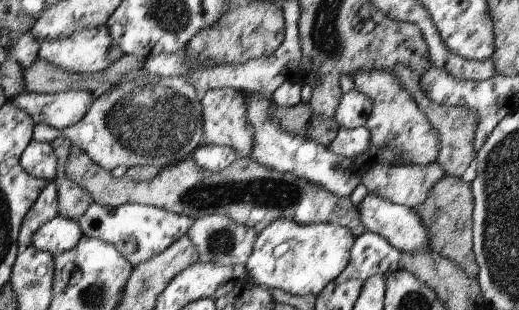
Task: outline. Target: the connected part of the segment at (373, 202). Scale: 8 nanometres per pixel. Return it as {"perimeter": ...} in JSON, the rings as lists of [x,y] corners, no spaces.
{"perimeter":[[[371,193],[366,196],[357,208],[360,214],[360,221],[365,230],[380,234],[401,253],[418,253],[424,248],[424,245],[430,248],[430,230],[424,226],[422,218],[417,211],[403,205],[396,205]]]}

